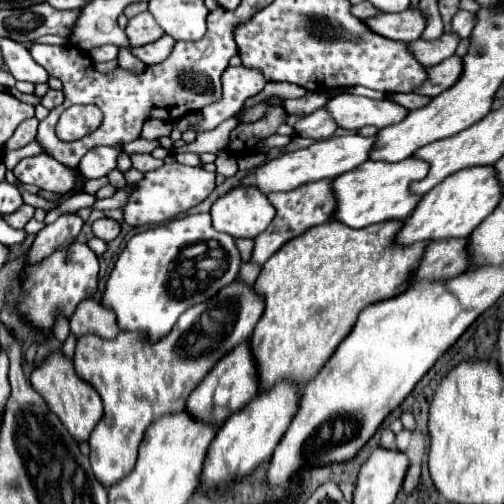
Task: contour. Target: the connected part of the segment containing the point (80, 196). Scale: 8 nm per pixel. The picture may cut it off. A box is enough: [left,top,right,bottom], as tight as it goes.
[44,192,97,225]

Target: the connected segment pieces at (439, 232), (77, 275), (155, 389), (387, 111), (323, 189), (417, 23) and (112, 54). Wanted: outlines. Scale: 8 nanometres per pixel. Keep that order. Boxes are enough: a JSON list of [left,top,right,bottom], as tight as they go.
[[395,165,501,245],[21,243,99,331],[75,281,263,487],[325,93,409,131],[251,181,333,265],[365,7,427,41],[89,45,119,63]]

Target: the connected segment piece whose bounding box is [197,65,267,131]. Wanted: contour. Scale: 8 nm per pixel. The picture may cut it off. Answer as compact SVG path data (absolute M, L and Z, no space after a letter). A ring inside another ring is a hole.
M227 67L221 75L223 83L223 95L219 101L203 107L203 121L199 123L197 131L207 131L217 127L229 117L235 117L239 109L243 107L245 99L259 93L265 87L265 79L257 69L245 69L239 67Z

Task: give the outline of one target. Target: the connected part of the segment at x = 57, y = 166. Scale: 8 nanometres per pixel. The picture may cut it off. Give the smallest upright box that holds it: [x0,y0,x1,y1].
[13,155,87,193]

